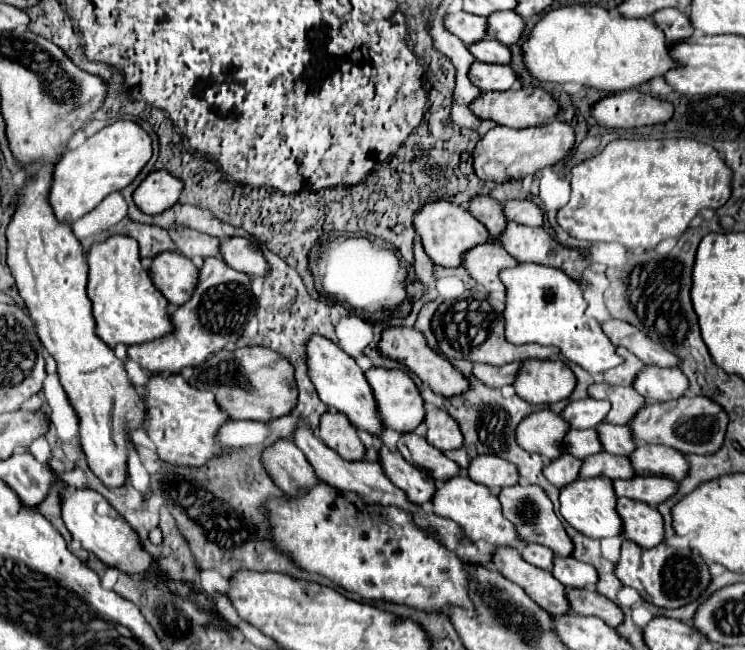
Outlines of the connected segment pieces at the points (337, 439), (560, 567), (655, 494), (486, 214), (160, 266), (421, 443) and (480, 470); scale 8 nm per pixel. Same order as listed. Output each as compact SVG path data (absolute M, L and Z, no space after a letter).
M325 412L317 436L345 460L361 460L365 456L365 446L357 436L357 428L341 412Z
M557 556L553 562L553 576L567 588L585 588L597 582L597 570L573 556Z
M633 476L633 480L613 480L613 488L617 496L657 506L675 494L677 482L663 476Z
M475 196L469 202L469 212L489 230L491 236L499 236L501 230L505 228L505 214L503 206L493 200L491 196Z
M159 252L151 260L149 276L171 306L181 306L193 294L197 268L179 252Z
M415 432L403 434L397 442L397 450L409 464L427 470L433 480L449 480L449 476L455 476L459 472L459 466L453 460L449 460L441 450L427 444L427 440Z
M479 454L469 462L469 478L473 482L485 484L491 490L499 490L503 486L513 486L519 482L517 466L493 456L493 454Z

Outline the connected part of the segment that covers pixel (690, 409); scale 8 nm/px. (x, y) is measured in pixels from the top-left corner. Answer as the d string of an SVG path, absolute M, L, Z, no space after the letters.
M681 396L679 400L645 404L645 408L641 408L631 418L629 426L635 440L645 440L647 444L671 446L681 454L713 454L723 444L727 414L721 410L719 404L715 404L705 396Z

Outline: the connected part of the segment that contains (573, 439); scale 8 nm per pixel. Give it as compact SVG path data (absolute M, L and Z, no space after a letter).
M595 428L567 430L567 434L563 438L563 450L577 456L577 458L585 458L585 456L601 452L601 442L599 442L597 430Z

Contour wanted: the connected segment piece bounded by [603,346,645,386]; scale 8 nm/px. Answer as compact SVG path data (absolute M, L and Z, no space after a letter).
M617 348L617 354L623 358L623 364L605 370L603 374L603 382L605 384L617 384L617 386L631 386L633 378L637 376L637 372L645 366L637 356L629 354L627 348Z

